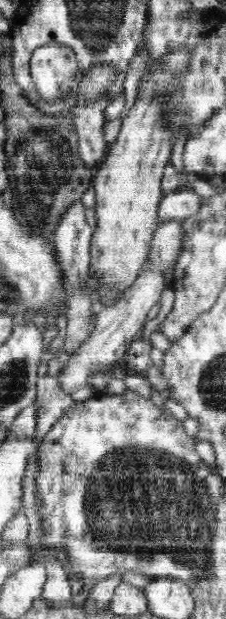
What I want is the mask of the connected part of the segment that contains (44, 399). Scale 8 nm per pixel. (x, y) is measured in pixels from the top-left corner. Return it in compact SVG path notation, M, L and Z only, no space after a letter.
M46 373L38 380L37 390L37 428L35 428L34 442L37 448L43 437L53 428L53 425L65 414L65 410L75 404L71 395L62 392L56 378Z

